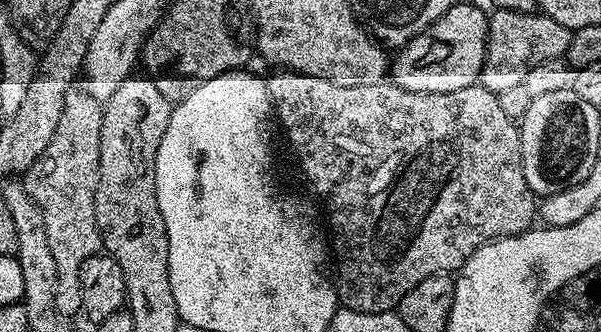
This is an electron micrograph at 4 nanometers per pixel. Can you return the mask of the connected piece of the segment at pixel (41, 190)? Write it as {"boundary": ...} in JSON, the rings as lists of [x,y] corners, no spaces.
{"boundary":[[[74,89],[70,91],[69,96],[65,98],[63,105],[63,117],[59,117],[59,129],[55,129],[55,137],[51,137],[51,145],[47,145],[47,149],[41,154],[37,160],[31,165],[31,169],[25,172],[23,182],[27,193],[39,205],[39,209],[43,211],[43,225],[47,225],[47,245],[51,247],[51,257],[55,257],[55,269],[57,270],[57,292],[55,293],[55,305],[62,316],[78,314],[81,311],[81,282],[79,281],[79,273],[83,261],[87,261],[87,257],[98,254],[102,250],[101,234],[99,233],[99,225],[95,221],[95,189],[97,188],[97,178],[99,177],[99,149],[101,148],[101,113],[103,107],[98,100],[92,99],[83,89]]]}

